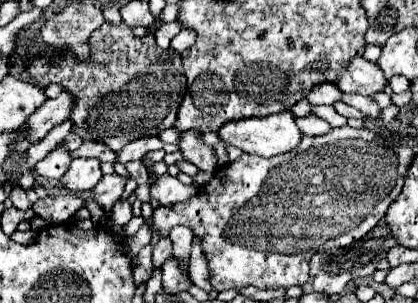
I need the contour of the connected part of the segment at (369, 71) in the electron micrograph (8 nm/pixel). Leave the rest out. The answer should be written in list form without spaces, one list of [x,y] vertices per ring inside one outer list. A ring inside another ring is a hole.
[[[357,56],[349,62],[345,72],[335,80],[335,86],[345,94],[361,94],[373,96],[383,92],[387,82],[381,74],[381,68],[375,62],[367,62],[365,58]]]

